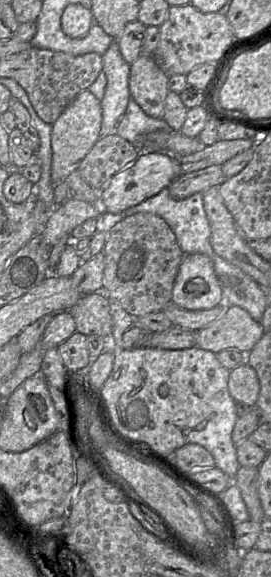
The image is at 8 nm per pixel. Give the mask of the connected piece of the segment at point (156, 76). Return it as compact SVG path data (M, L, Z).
M141 54L130 65L129 90L131 98L150 117L163 118L169 76L152 55Z

